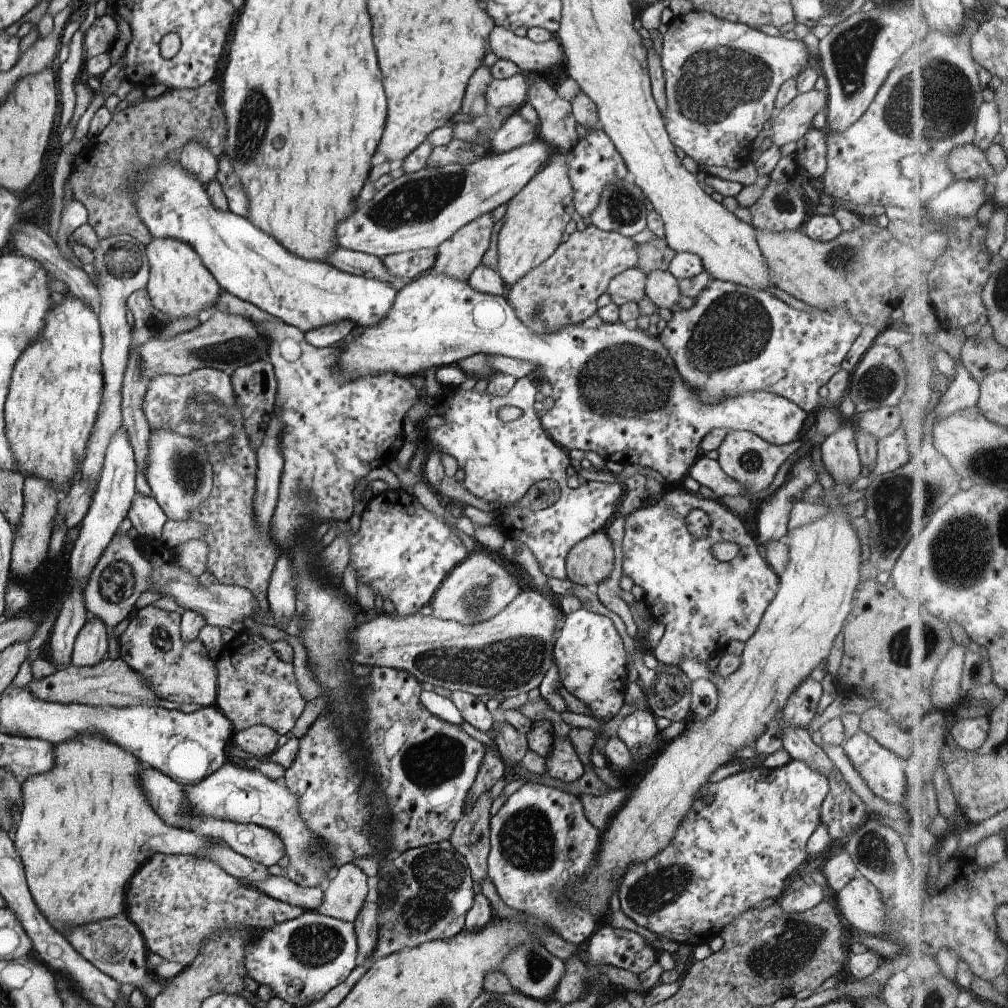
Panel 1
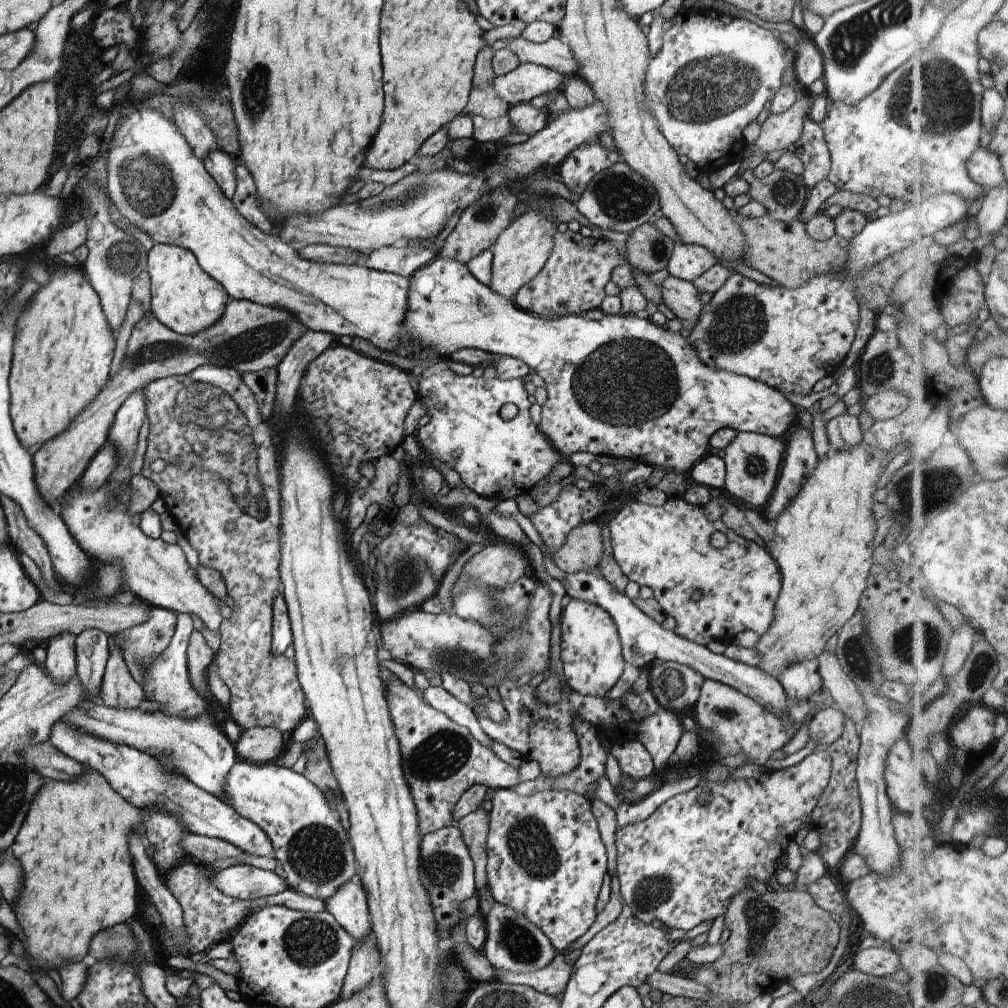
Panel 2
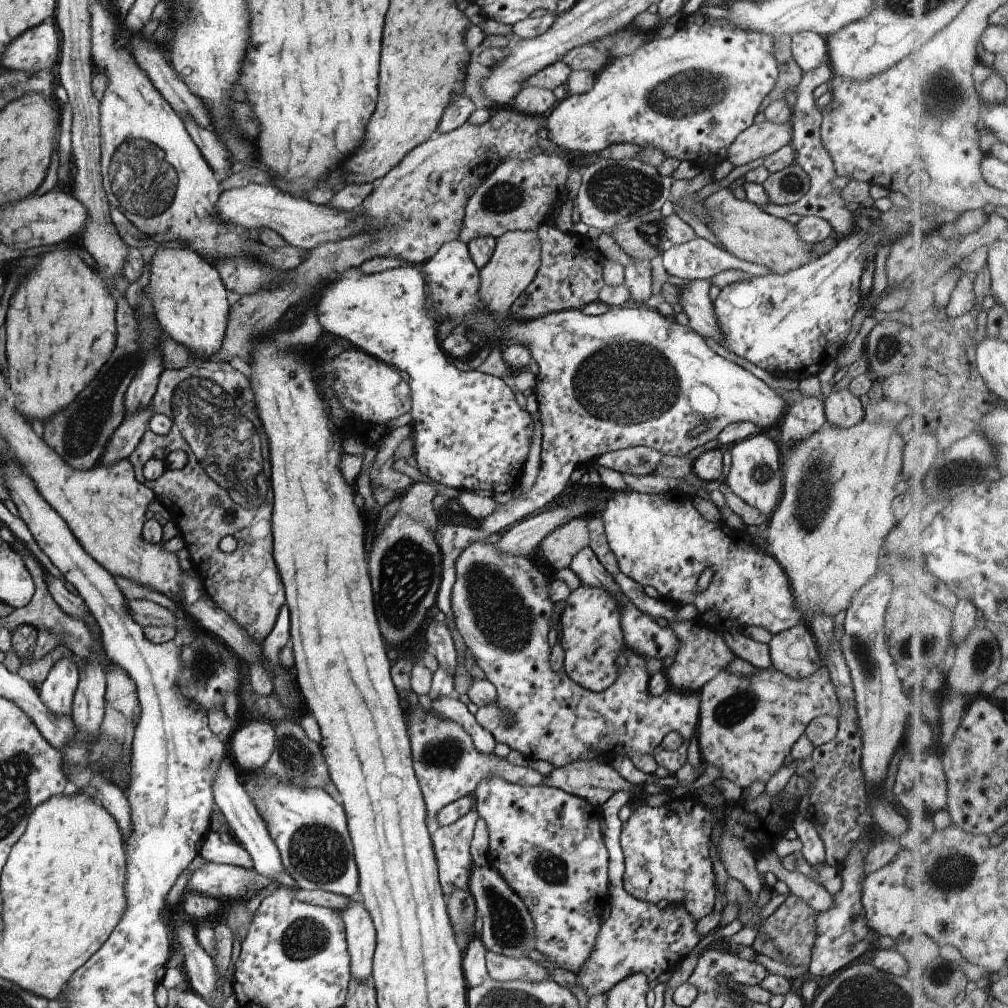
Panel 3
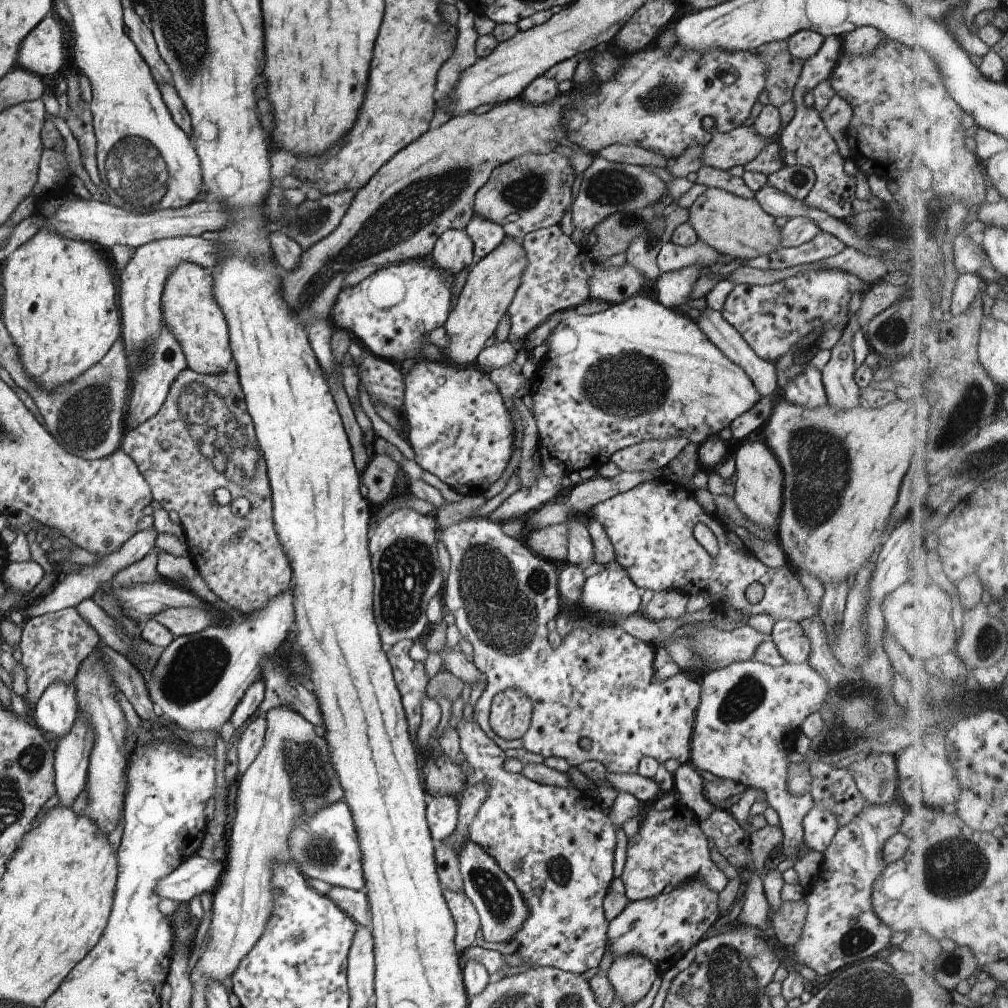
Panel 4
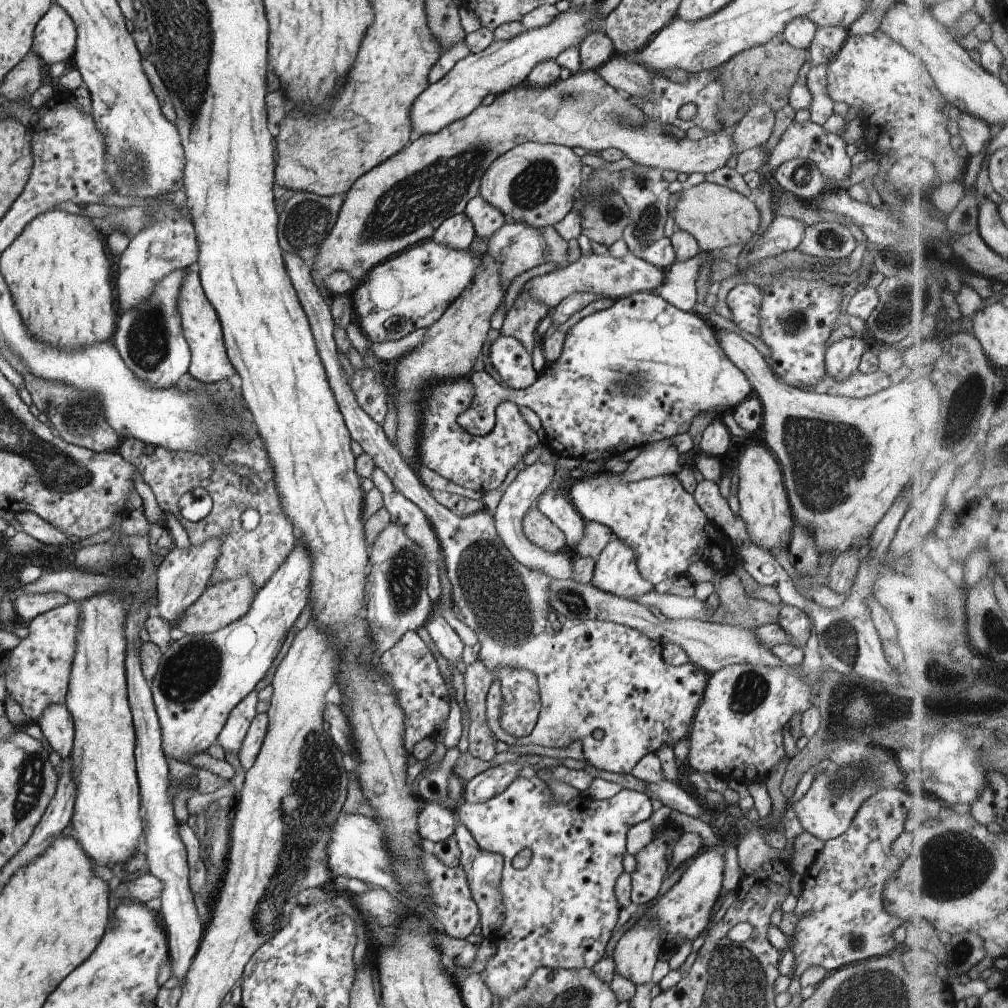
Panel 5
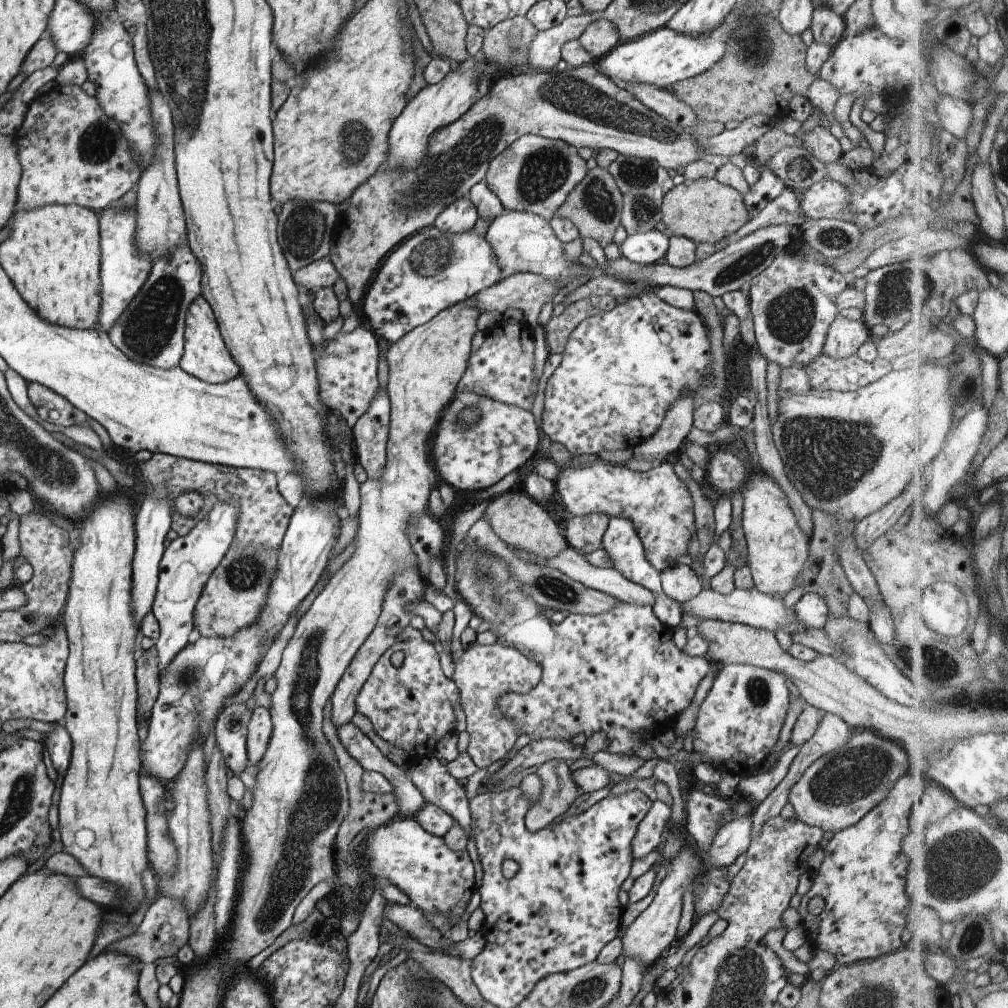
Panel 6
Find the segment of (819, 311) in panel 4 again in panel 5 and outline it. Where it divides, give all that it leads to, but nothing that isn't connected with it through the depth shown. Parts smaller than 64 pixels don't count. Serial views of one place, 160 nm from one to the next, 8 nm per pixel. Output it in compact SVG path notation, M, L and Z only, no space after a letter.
M740 284L726 292L726 303L732 314L731 321L744 332L760 339L760 304L762 292L755 284Z

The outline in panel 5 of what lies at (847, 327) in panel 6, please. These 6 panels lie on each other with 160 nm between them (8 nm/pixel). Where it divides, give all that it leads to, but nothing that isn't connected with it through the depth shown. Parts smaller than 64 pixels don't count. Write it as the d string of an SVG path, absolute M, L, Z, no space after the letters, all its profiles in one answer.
M852 336L852 338L841 338L826 349L825 374L846 380L854 370L859 369L862 354L867 348L863 338Z

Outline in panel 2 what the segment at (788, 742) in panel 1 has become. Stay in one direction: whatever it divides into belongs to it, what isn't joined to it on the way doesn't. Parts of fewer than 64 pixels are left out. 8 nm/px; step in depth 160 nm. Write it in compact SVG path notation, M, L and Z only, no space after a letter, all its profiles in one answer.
M598 567L592 568L592 570L580 570L580 572L566 574L565 577L569 585L568 589L566 589L568 596L594 602L594 604L598 604L598 606L604 608L610 614L618 630L623 658L628 664L632 664L632 666L636 666L638 669L650 667L653 660L686 664L692 670L700 672L704 679L713 679L727 686L732 686L732 688L736 688L742 694L750 696L754 702L762 704L762 708L772 712L776 718L786 720L786 716L788 716L787 695L780 682L774 676L762 672L756 666L748 666L748 664L730 660L724 654L714 654L706 646L690 642L690 640L682 638L680 634L666 630L662 624L658 624L658 622L644 614L626 594L620 594L616 590L616 586L612 586L602 576L602 572L600 572Z

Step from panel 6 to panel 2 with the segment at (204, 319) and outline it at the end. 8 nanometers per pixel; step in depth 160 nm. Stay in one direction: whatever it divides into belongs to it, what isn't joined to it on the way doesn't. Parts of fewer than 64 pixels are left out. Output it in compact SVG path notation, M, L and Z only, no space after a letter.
M154 242L145 257L151 278L153 314L164 326L189 335L207 329L222 316L228 294L219 282L202 270L192 252L176 245Z

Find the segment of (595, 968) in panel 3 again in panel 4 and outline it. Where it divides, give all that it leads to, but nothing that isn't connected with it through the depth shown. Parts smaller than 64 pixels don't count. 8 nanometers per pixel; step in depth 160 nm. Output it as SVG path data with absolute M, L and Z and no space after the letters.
M692 878L692 880L686 880L676 887L667 889L659 896L628 902L628 906L609 923L607 950L612 952L613 958L626 956L626 954L646 956L652 964L656 964L662 974L662 964L674 966L681 958L684 958L688 950L696 947L706 931L711 929L719 919L718 899L718 892L710 890L700 878Z

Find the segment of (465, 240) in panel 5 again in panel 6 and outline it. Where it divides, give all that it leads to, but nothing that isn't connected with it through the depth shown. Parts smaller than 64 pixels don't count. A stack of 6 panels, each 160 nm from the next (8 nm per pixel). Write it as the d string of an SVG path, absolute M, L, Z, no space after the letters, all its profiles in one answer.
M462 196L446 206L434 220L435 228L442 232L466 232L478 220L478 210L469 196Z

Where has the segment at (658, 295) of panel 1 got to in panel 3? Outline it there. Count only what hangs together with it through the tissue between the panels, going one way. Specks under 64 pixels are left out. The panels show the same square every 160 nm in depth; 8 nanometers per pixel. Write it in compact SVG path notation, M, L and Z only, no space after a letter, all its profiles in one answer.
M696 279L684 285L680 294L680 305L690 321L689 326L699 336L722 345L724 334L718 328L714 306L709 298L712 280Z

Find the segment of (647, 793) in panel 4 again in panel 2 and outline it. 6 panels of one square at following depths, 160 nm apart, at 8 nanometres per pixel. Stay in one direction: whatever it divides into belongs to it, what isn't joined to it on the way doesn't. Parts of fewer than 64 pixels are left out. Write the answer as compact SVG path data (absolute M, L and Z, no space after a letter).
M576 718L576 722L574 722L574 732L576 732L578 742L580 742L581 760L572 772L562 774L562 776L556 776L556 778L542 775L535 780L518 783L514 788L511 788L511 790L514 790L514 792L518 792L518 794L522 794L523 796L544 790L568 790L592 800L595 796L594 792L596 792L596 785L599 783L598 778L602 778L602 776L606 774L606 760L608 754L601 744L601 740L598 737L598 731L592 724L586 724L586 722L582 722L582 718Z

